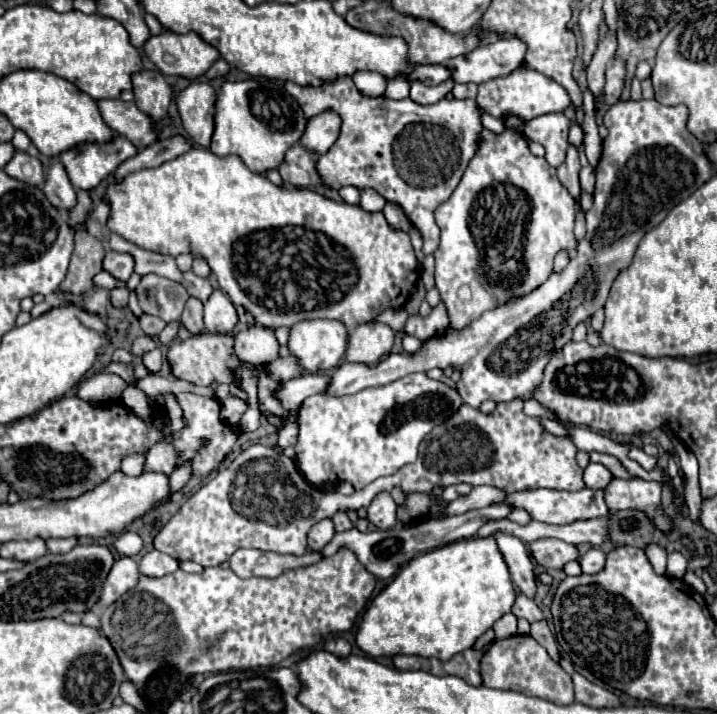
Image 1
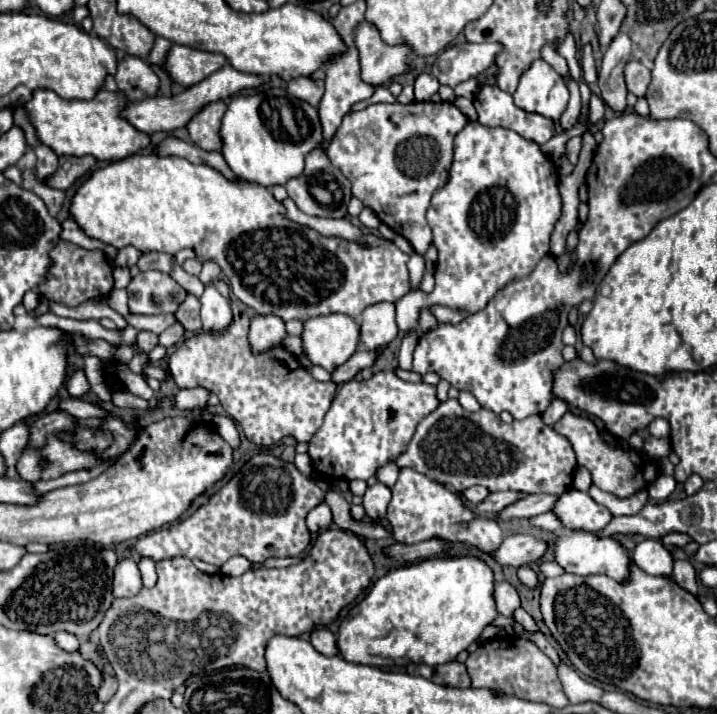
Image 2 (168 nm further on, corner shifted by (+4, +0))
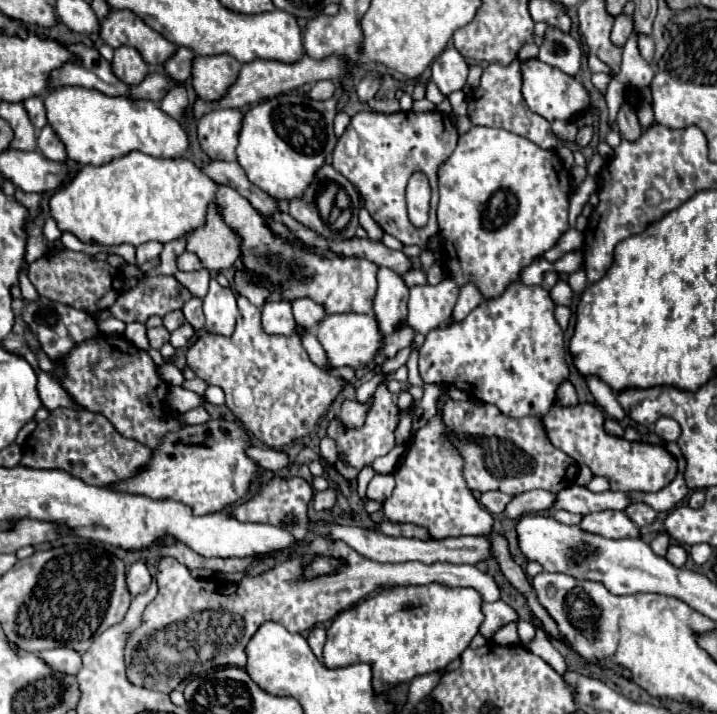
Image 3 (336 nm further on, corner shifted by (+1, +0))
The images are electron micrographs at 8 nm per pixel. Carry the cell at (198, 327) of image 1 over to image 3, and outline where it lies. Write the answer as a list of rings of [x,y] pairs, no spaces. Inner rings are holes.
[[[191,298],[185,306],[183,306],[183,314],[185,314],[185,320],[195,328],[195,330],[201,330],[205,326],[205,316],[203,316],[203,302],[201,298]]]

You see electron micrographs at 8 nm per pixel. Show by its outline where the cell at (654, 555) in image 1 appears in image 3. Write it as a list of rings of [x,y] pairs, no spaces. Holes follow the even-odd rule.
[[[665,532],[663,534],[659,534],[653,542],[651,542],[651,550],[655,550],[655,554],[659,554],[661,558],[665,558],[665,554],[667,554],[667,548],[669,548],[671,542],[670,536],[667,536]]]

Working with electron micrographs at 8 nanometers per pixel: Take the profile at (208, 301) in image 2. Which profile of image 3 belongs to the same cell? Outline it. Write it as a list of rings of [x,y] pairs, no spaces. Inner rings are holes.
[[[211,278],[211,286],[207,296],[203,298],[203,312],[205,312],[205,328],[207,332],[221,334],[221,336],[231,336],[235,330],[235,320],[237,320],[237,302],[231,292],[231,288],[219,286],[215,278]]]

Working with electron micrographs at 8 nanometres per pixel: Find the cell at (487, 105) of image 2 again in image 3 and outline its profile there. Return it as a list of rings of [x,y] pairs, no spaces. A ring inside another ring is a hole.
[[[515,60],[509,66],[501,64],[489,64],[483,70],[481,76],[481,86],[473,96],[469,98],[469,120],[475,126],[489,126],[489,128],[503,128],[513,134],[519,134],[523,138],[529,138],[537,146],[545,150],[555,150],[559,146],[559,138],[553,134],[551,124],[541,118],[539,114],[533,114],[523,96],[521,96],[521,72],[519,72],[519,60]]]

